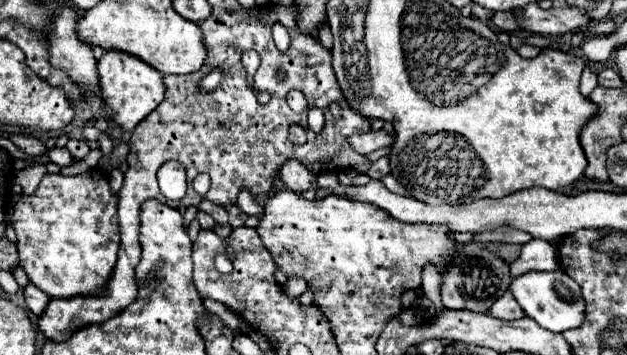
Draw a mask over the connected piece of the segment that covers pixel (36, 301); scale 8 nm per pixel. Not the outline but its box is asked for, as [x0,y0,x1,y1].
[25,284,51,316]

